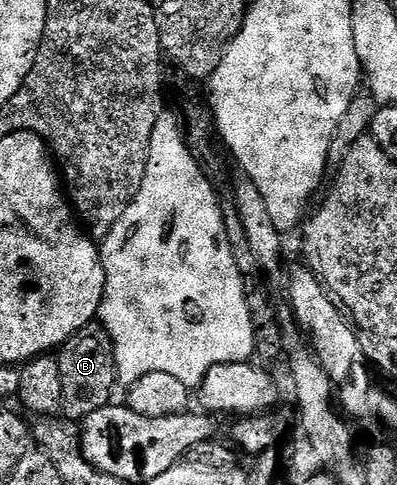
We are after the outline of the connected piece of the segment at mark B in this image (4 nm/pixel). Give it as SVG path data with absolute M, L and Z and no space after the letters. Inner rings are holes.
M93 323L71 337L58 350L58 360L62 371L62 413L67 420L75 423L94 415L113 400L112 392L118 389L116 360L112 350L112 340L103 325Z

